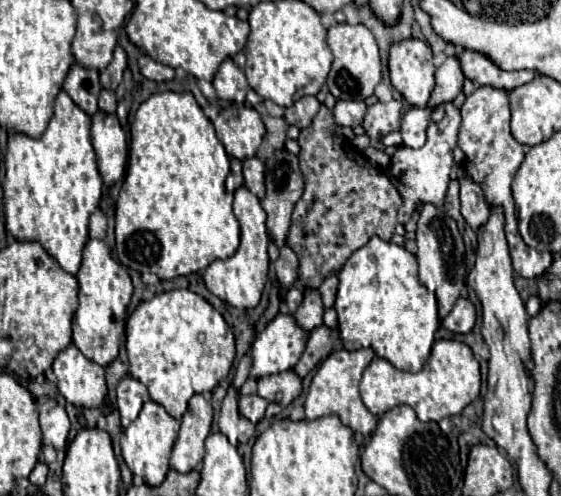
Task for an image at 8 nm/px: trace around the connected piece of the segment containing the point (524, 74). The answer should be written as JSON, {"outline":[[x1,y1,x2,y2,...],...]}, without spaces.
{"outline":[[465,50,463,54,459,54,459,60,461,60,461,66,463,66,463,74,479,86,489,84,489,86,495,86,495,88,513,90,517,86,531,82,537,76,537,72,533,72,533,70,503,72,499,66,493,64,493,60,489,56,475,52,475,50]]}

